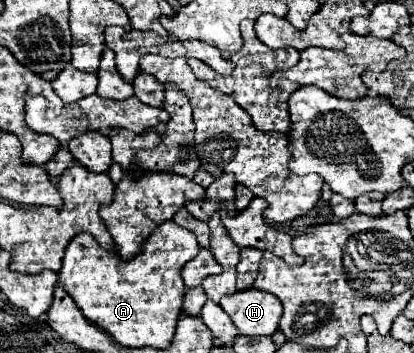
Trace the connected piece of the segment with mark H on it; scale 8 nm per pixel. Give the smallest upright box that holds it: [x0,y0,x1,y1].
[219,287,283,337]

